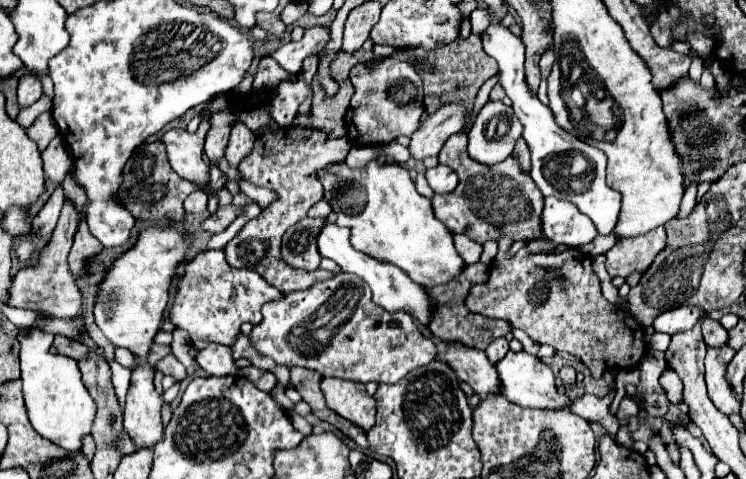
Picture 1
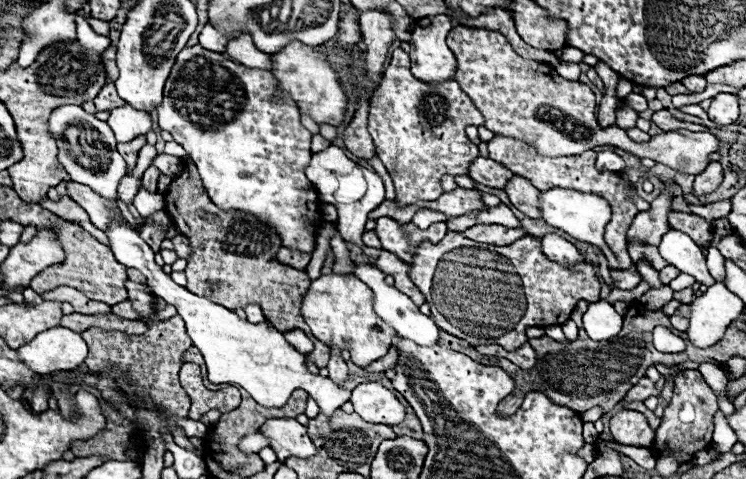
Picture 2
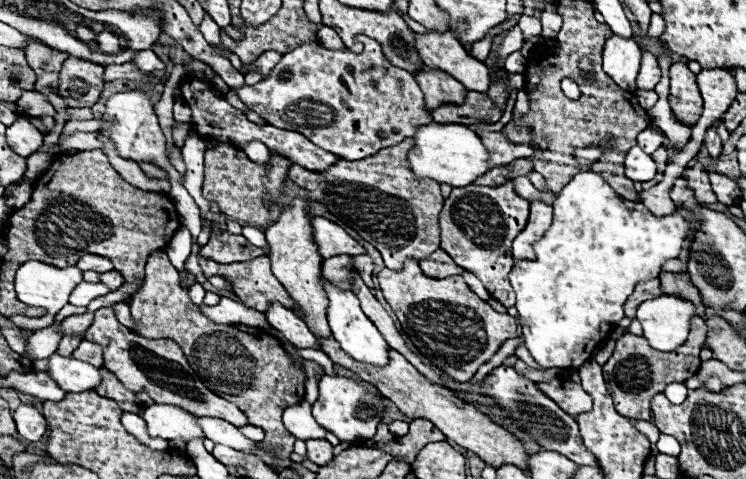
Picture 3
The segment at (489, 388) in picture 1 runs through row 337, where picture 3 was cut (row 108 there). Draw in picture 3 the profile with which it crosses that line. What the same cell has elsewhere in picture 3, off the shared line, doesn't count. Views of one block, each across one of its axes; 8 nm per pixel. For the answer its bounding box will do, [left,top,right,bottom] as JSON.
[416,66,466,110]

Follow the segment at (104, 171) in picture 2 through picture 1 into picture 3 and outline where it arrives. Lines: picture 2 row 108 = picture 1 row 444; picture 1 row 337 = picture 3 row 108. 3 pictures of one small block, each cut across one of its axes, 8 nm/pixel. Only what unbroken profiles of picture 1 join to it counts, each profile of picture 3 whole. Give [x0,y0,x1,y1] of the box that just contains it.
[16,90,56,116]

